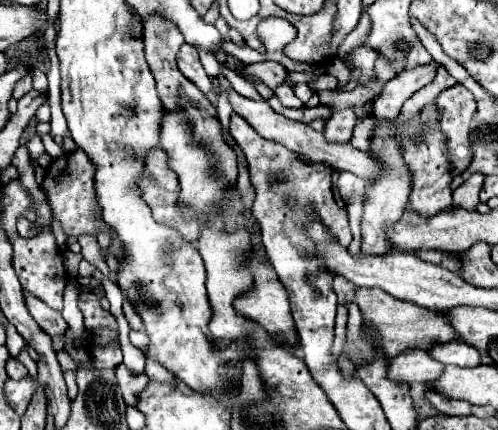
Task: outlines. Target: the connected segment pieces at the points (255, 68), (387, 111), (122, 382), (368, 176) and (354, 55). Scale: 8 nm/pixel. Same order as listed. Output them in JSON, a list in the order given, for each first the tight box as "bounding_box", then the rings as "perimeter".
[{"bounding_box":[244,60,288,88],"perimeter":[[[266,60],[266,62],[260,62],[260,64],[250,64],[244,68],[244,74],[248,76],[250,82],[256,82],[256,80],[262,80],[268,88],[276,88],[278,84],[286,82],[288,78],[288,68],[280,62],[272,62],[272,60]]]},{"bounding_box":[374,62,440,118],"perimeter":[[[430,62],[426,66],[414,66],[412,70],[404,70],[396,78],[388,80],[384,84],[384,90],[380,92],[380,98],[374,102],[374,114],[378,118],[396,118],[400,114],[402,104],[420,88],[424,88],[432,78],[440,64]]]},{"bounding_box":[116,364,148,408],"perimeter":[[[120,364],[116,368],[116,378],[118,378],[118,386],[122,390],[124,402],[128,406],[134,406],[136,408],[136,398],[138,398],[140,390],[144,390],[144,386],[148,384],[148,378],[144,374],[142,376],[134,376],[124,364]]]},{"bounding_box":[226,88,380,184],"perimeter":[[[228,88],[226,90],[228,94],[228,102],[232,106],[232,110],[236,114],[240,114],[254,130],[258,130],[264,138],[272,140],[272,142],[280,142],[282,146],[286,146],[288,150],[296,152],[296,154],[302,154],[306,158],[310,158],[312,162],[320,162],[320,164],[326,164],[326,166],[332,166],[332,168],[340,168],[340,170],[348,170],[360,178],[364,178],[368,184],[374,182],[378,176],[380,176],[380,164],[368,154],[368,152],[360,152],[356,148],[352,148],[350,144],[332,144],[328,142],[322,132],[316,132],[312,130],[308,124],[302,124],[302,122],[294,122],[294,120],[288,120],[284,118],[282,114],[274,112],[266,102],[254,102],[250,98],[244,98],[240,96],[234,88]]]},{"bounding_box":[346,46,378,86],"perimeter":[[[362,46],[362,48],[356,48],[348,54],[346,58],[346,68],[350,72],[354,70],[362,70],[360,74],[360,80],[358,80],[358,86],[366,84],[366,82],[372,82],[372,70],[374,70],[374,62],[378,58],[378,52],[368,48],[368,46]]]}]

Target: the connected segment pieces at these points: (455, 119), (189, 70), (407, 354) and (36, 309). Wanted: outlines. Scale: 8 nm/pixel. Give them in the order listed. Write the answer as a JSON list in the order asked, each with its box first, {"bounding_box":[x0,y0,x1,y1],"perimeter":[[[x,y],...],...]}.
[{"bounding_box":[436,84,476,176],"perimeter":[[[456,84],[440,92],[436,106],[440,112],[438,124],[446,136],[448,154],[454,164],[452,174],[456,176],[464,172],[472,160],[468,132],[474,128],[472,120],[476,112],[476,100],[470,90],[466,90],[462,84]]]},{"bounding_box":[176,46,212,94],"perimeter":[[[182,46],[180,52],[178,52],[178,56],[176,56],[176,60],[178,60],[180,72],[182,72],[188,80],[192,80],[204,94],[210,94],[210,92],[212,92],[212,80],[210,80],[208,74],[204,72],[202,62],[200,62],[200,58],[198,58],[198,52],[196,52],[192,46]]]},{"bounding_box":[388,350,442,384],"perimeter":[[[404,350],[396,358],[388,360],[388,378],[394,382],[414,384],[414,382],[430,382],[440,376],[442,364],[432,360],[426,350]]]},{"bounding_box":[24,294,68,336],"perimeter":[[[24,294],[24,296],[26,296],[26,306],[28,306],[32,318],[38,322],[38,326],[48,336],[64,334],[68,330],[68,324],[66,324],[66,320],[62,318],[62,314],[58,310],[52,310],[50,306],[46,306],[42,300],[34,298],[32,294]]]}]

